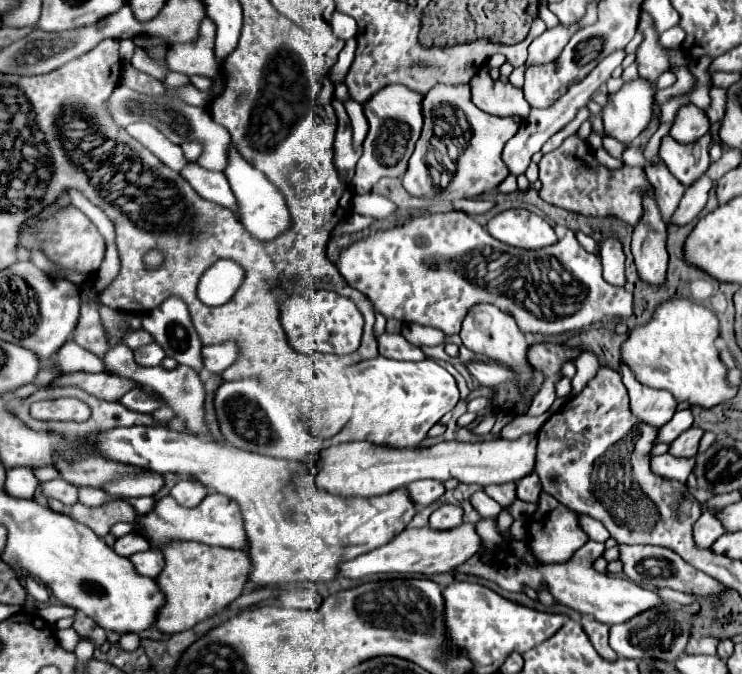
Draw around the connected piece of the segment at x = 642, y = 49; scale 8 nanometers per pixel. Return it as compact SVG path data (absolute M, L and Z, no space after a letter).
M646 13L640 15L640 27L644 31L644 43L636 51L638 73L640 73L640 77L654 83L660 73L670 69L670 61L666 57L664 47L660 47L658 35L656 35L656 31L652 27L652 19Z

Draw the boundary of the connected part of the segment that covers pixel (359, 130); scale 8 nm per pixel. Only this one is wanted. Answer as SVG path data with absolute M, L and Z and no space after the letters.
M354 99L346 101L344 103L346 111L348 111L348 117L350 117L350 123L352 123L352 141L354 141L354 149L362 149L362 143L366 139L366 133L368 133L368 121L364 117L364 111L362 111L362 105L356 103Z

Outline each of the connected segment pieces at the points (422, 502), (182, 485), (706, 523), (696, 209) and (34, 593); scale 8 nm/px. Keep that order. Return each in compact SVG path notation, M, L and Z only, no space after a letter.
M426 479L426 481L414 481L414 483L410 483L406 487L406 491L408 491L410 499L414 501L414 505L426 507L426 505L430 505L432 501L436 501L444 493L444 485L440 481Z
M180 481L172 487L170 495L178 501L178 505L194 507L208 495L208 489L198 481Z
M704 511L694 523L694 543L702 545L702 549L708 549L718 537L724 535L724 527L714 517L714 513L716 511Z
M702 175L694 185L690 185L682 197L682 205L678 205L678 213L674 213L674 221L678 221L678 225L674 227L682 227L686 223L690 223L706 205L708 199L708 191L712 187L712 181Z
M30 575L25 578L25 588L34 601L46 602L49 599L49 592L45 586L37 582Z

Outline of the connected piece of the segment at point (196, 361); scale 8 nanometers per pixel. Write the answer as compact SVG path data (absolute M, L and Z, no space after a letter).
M170 297L154 311L142 317L142 327L180 365L190 365L202 373L202 343L190 321L186 305L178 297Z

